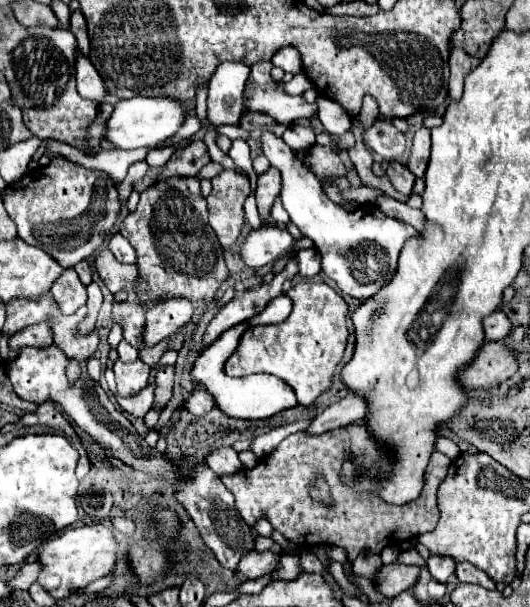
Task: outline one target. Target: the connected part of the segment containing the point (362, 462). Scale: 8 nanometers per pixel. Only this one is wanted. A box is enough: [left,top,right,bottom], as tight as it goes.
[222,424,452,562]

